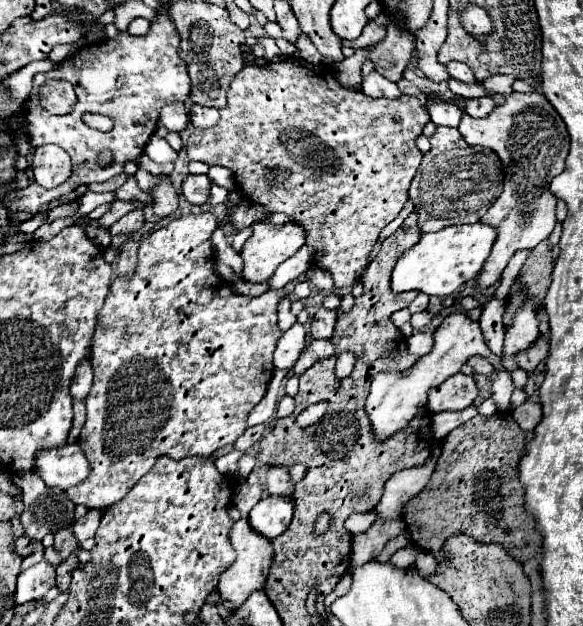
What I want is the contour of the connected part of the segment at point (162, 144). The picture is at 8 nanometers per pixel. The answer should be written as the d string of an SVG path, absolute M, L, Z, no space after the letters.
M153 134L144 148L144 152L159 164L174 163L178 153L174 151L164 138L156 138Z

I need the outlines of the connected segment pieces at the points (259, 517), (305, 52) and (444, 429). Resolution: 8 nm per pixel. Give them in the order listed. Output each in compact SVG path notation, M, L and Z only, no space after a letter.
M268 496L250 510L248 524L260 536L272 540L274 536L286 532L286 528L292 522L292 512L294 512L294 504L290 498Z
M298 38L298 49L301 54L301 58L306 60L306 62L310 64L320 64L320 62L324 62L324 58L322 58L322 54L320 52L316 52L316 48L314 48L314 44L310 42L310 40L306 40L306 38Z
M472 404L472 408L466 408L462 412L438 412L438 414L432 414L430 416L430 426L432 426L434 438L442 440L444 436L448 436L448 432L452 432L454 428L468 422L474 416L478 416L478 406L476 404Z

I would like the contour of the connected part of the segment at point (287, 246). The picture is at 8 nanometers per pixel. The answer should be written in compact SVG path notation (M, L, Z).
M254 224L254 234L252 238L246 240L246 244L240 250L242 256L242 280L246 282L266 282L268 278L272 278L274 270L288 260L292 254L296 254L306 242L306 232L300 224L282 224L282 226L274 226L274 224Z

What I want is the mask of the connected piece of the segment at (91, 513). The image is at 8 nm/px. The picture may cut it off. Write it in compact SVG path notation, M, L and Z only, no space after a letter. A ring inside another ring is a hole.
M88 510L88 514L84 518L74 522L74 526L72 526L74 528L74 536L80 542L84 542L88 538L94 538L94 534L96 534L96 530L100 526L100 516L102 516L100 510Z

